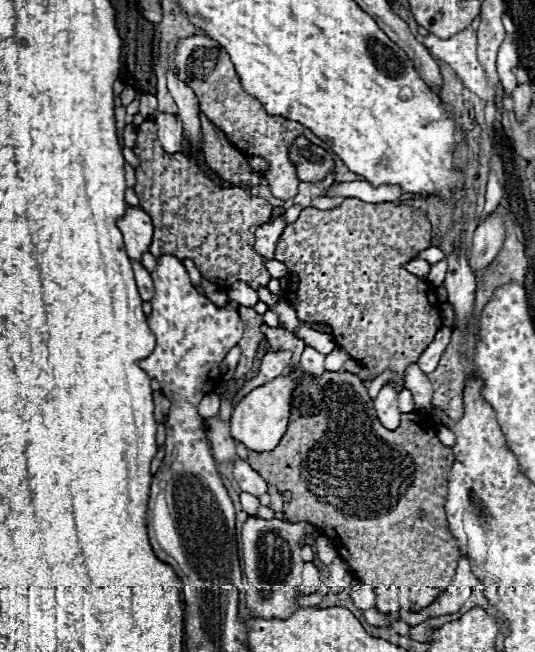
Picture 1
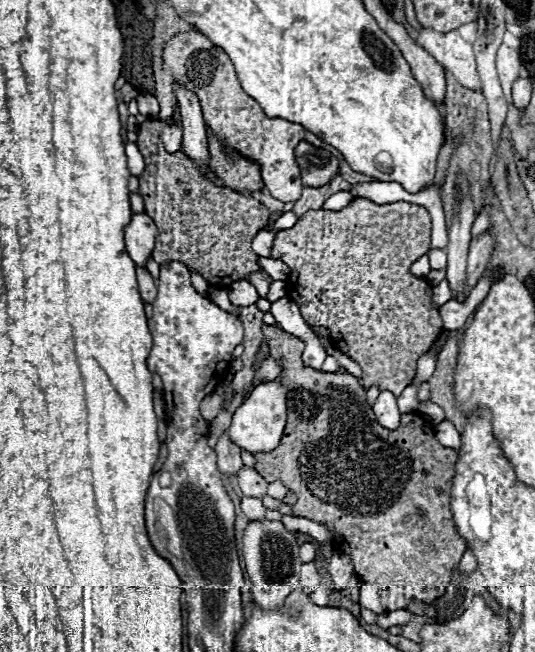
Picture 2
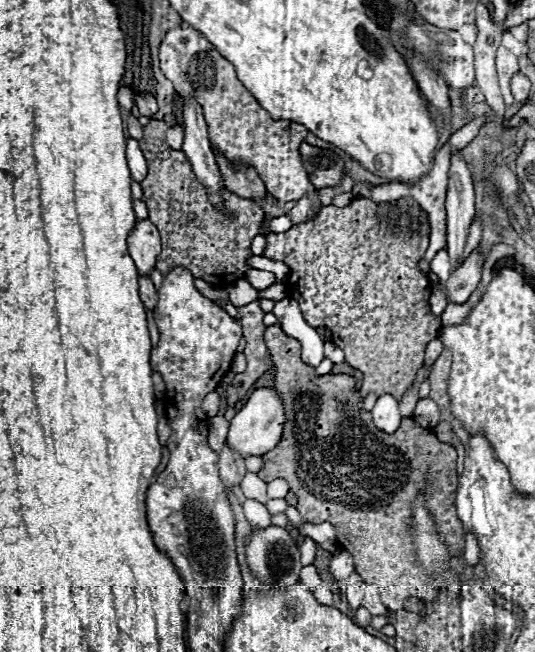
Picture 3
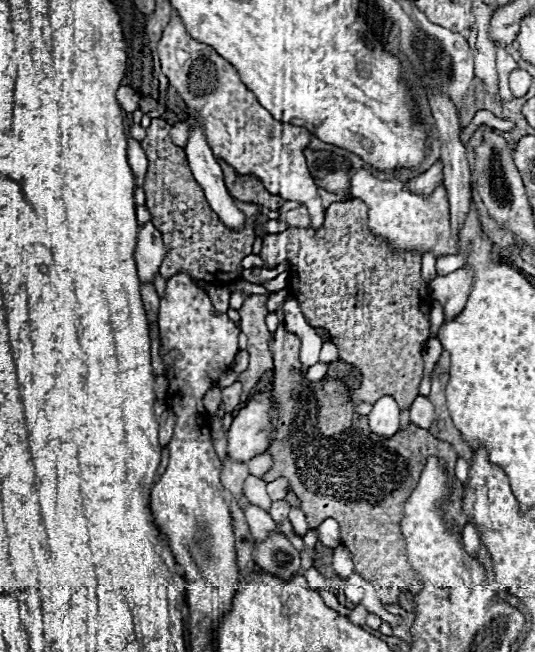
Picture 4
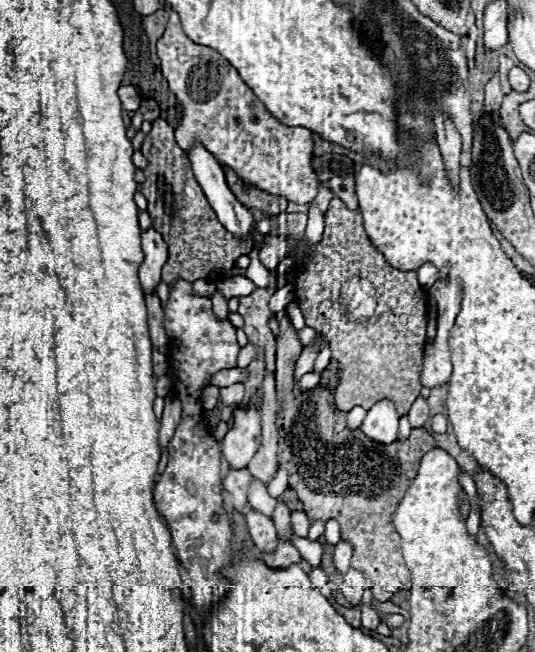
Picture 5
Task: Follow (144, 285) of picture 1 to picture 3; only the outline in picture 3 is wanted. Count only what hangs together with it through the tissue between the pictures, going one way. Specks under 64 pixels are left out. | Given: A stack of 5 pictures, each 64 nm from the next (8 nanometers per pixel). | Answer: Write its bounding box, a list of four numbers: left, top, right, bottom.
[140,276,158,310]

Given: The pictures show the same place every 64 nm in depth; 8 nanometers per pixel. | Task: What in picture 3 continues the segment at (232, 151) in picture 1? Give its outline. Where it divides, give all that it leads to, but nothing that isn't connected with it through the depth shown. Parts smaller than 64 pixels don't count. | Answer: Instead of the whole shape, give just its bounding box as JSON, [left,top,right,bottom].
[214,152,268,200]

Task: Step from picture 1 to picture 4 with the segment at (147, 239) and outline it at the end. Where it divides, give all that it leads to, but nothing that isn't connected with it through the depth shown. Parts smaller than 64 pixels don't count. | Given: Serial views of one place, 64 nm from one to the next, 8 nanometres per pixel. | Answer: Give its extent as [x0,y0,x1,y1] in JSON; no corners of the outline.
[136,222,164,284]

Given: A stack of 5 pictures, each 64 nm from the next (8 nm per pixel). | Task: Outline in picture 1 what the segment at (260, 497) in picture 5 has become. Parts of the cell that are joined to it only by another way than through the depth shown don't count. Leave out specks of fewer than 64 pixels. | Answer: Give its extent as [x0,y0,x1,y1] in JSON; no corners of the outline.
[234,460,268,496]

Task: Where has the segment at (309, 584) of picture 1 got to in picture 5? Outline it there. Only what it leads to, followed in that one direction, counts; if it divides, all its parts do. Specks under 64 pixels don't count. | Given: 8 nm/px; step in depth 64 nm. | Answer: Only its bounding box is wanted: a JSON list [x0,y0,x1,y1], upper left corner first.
[310,568,332,600]

